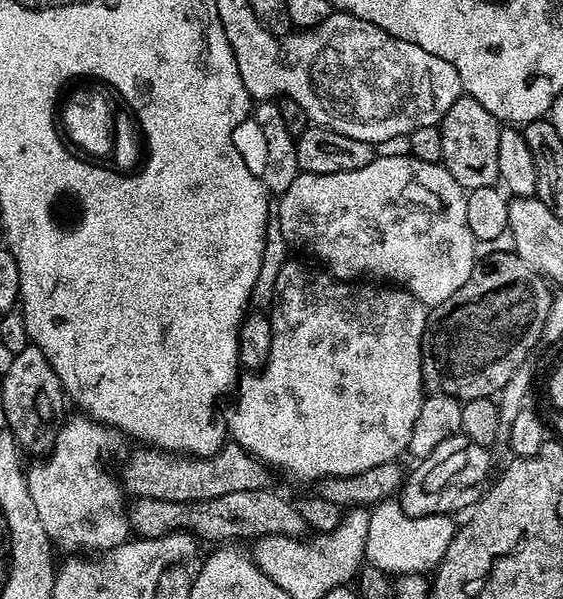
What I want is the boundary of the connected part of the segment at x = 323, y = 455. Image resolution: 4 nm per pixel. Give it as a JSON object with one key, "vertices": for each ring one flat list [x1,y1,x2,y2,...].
{"vertices":[[288,260,278,273,275,301,269,310,272,326,272,347,269,348,267,363,258,372,247,372,238,379,234,391,235,403,231,411,225,414,225,430,230,441,240,446,242,450,272,467,280,466,287,474,296,474,299,478,328,478,337,476,353,476,365,472,369,468,377,468,377,464,396,461,399,453,406,451,411,445,413,424,417,421,417,412,421,412,421,404,425,397,423,385,423,353,421,340,427,327,428,307,417,301,408,290,394,284,368,284,363,280,344,280,336,278,326,269,314,270,303,262]]}

